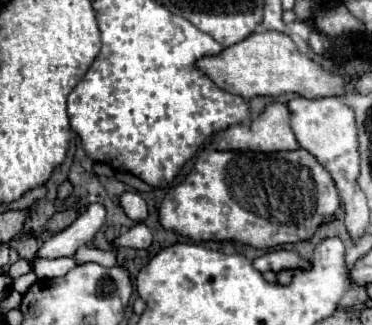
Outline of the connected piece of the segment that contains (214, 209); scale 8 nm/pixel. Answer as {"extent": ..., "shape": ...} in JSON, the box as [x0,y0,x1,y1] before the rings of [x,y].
{"extent":[159,150,342,248],"shape":[[[203,150],[187,178],[171,188],[159,208],[159,222],[195,242],[233,240],[253,248],[309,240],[342,209],[331,174],[307,150],[275,154]]]}

